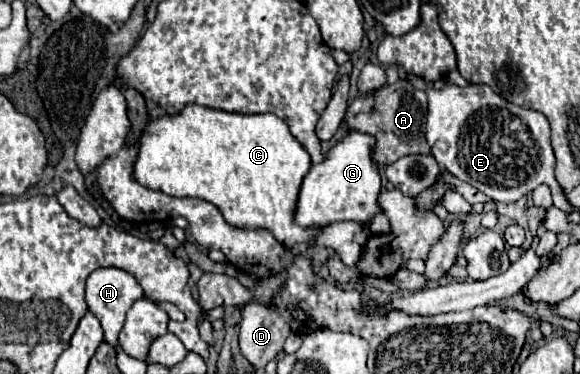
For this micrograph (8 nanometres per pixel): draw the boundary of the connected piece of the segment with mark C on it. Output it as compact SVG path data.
M186 105L180 115L160 117L148 123L140 139L140 153L134 165L134 177L140 185L162 191L172 197L200 197L214 203L224 219L240 229L268 229L282 245L314 241L322 227L300 227L294 221L298 191L304 175L312 167L306 147L302 147L282 119L274 113L242 115L218 111L202 105Z

